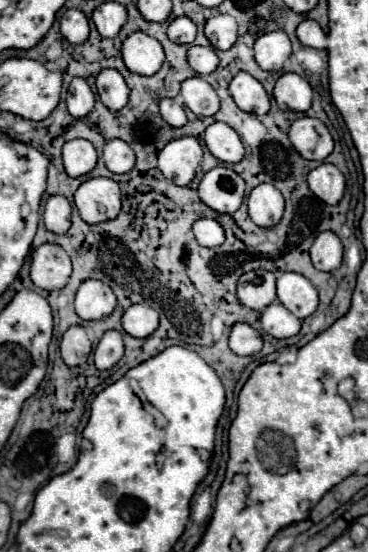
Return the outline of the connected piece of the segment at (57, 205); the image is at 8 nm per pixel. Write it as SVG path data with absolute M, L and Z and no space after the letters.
M52 195L44 205L44 223L46 229L52 233L66 233L70 227L70 203L66 197Z

